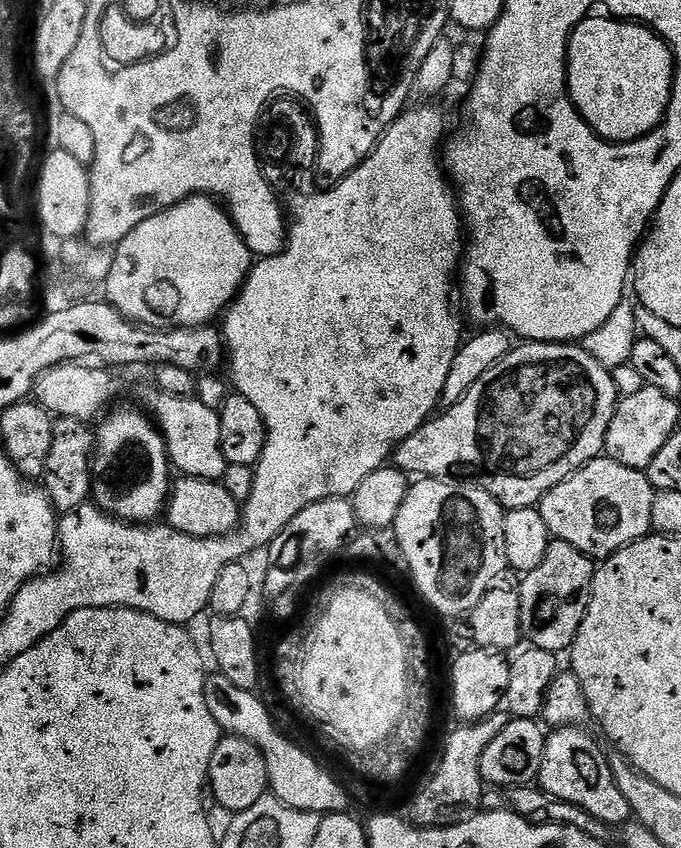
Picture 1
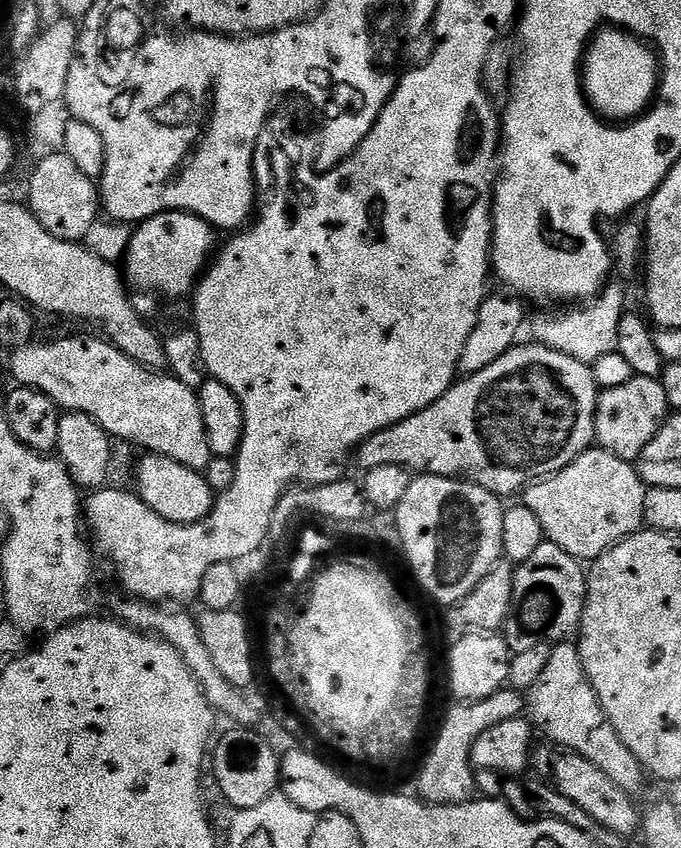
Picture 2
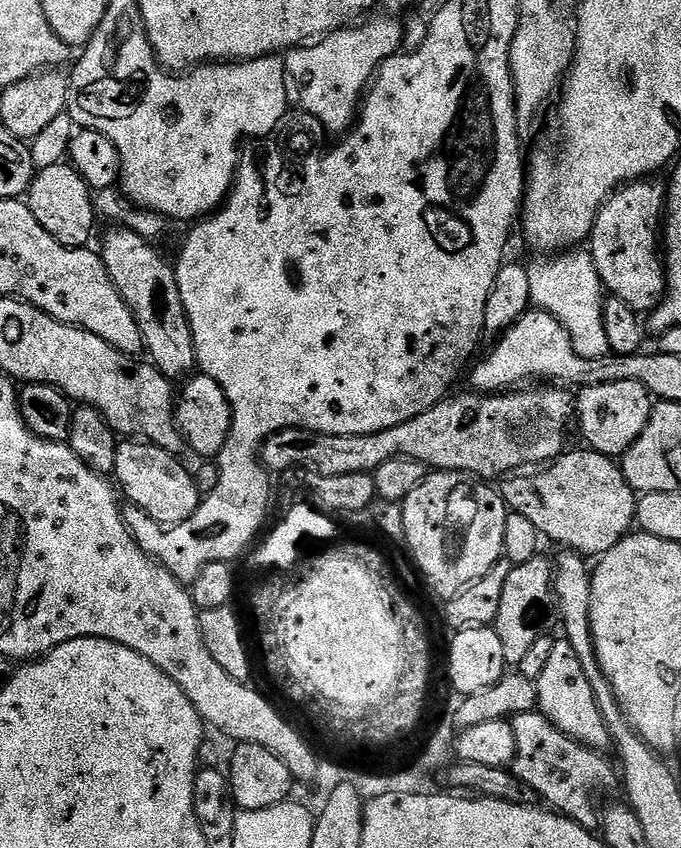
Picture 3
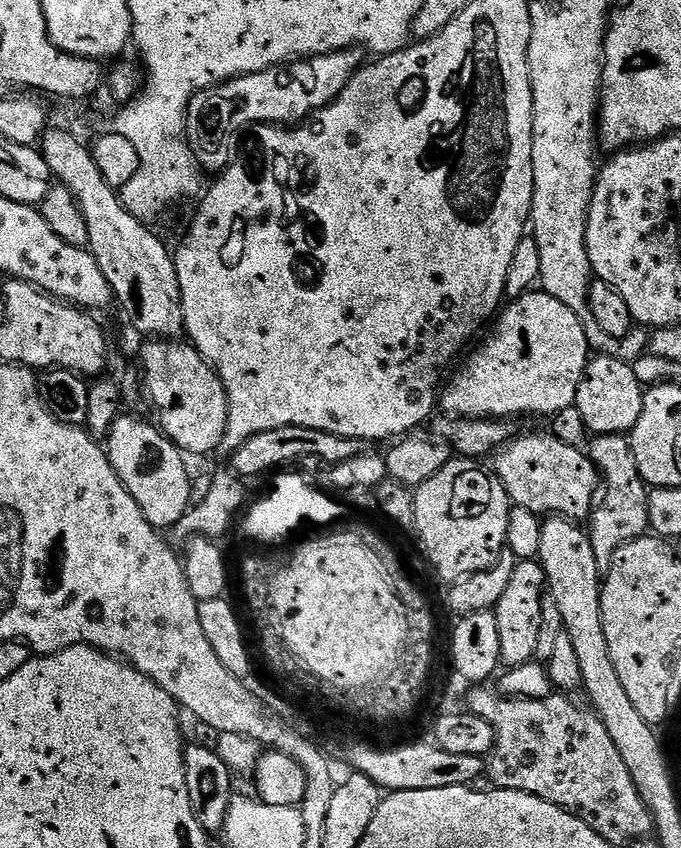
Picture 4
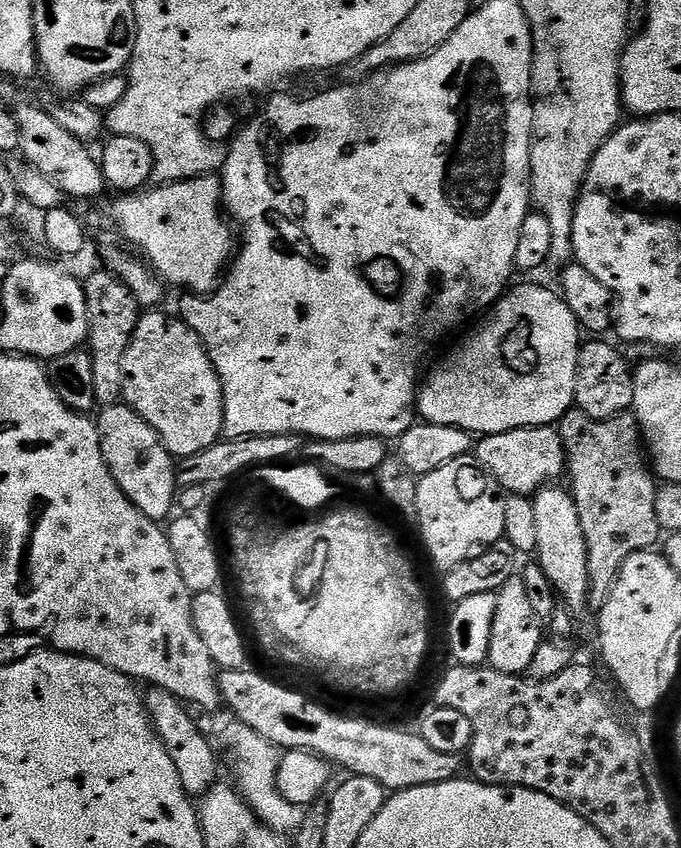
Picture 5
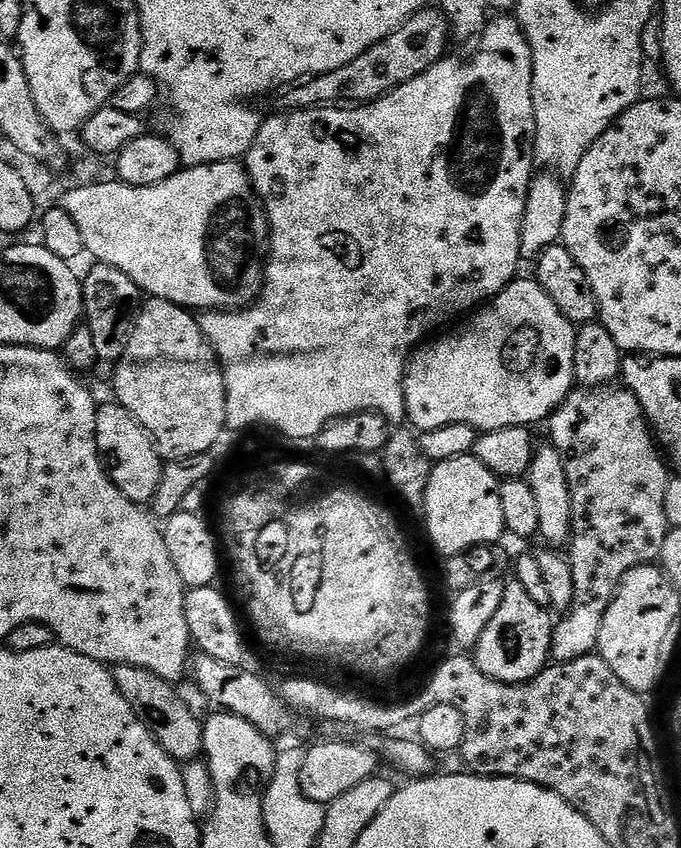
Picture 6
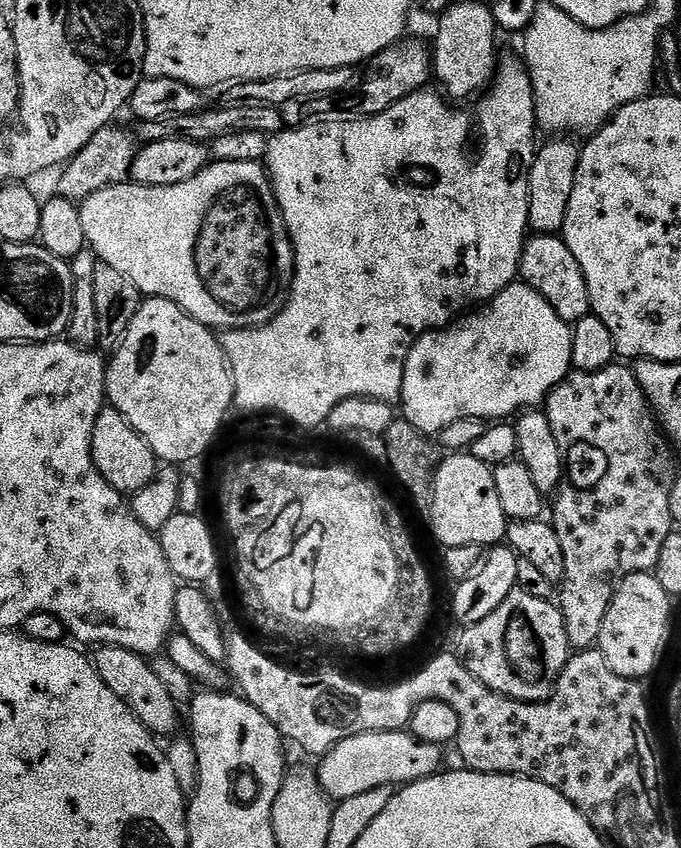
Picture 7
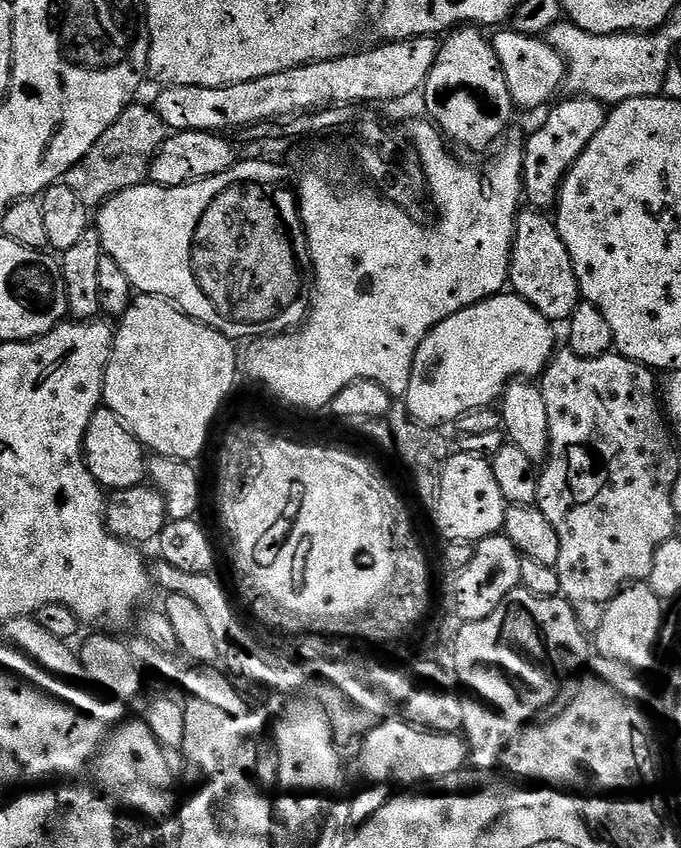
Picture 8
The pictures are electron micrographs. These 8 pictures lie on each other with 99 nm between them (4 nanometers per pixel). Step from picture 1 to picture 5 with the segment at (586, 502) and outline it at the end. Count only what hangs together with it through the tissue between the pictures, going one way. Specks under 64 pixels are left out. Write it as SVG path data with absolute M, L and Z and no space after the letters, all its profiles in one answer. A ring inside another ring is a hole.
M534 426L533 428L519 428L510 430L502 434L485 436L475 445L474 455L481 464L487 468L488 473L499 482L501 489L505 493L514 496L527 496L529 498L536 495L542 488L549 487L550 482L556 482L561 475L566 472L566 457L564 454L564 443L559 431L552 426Z

